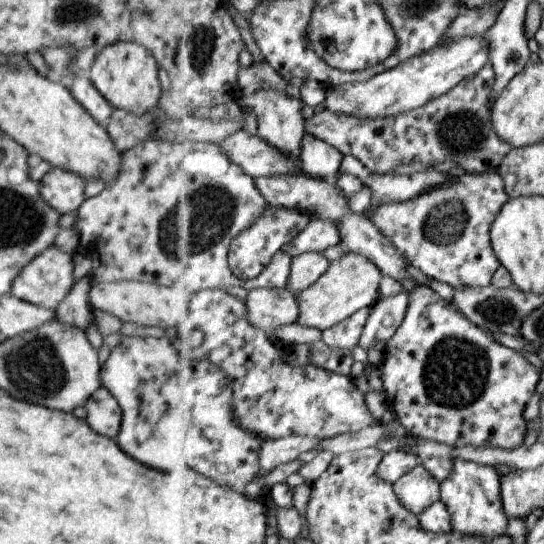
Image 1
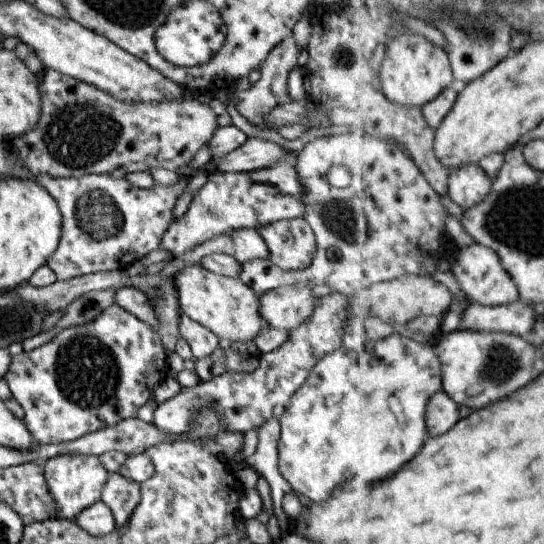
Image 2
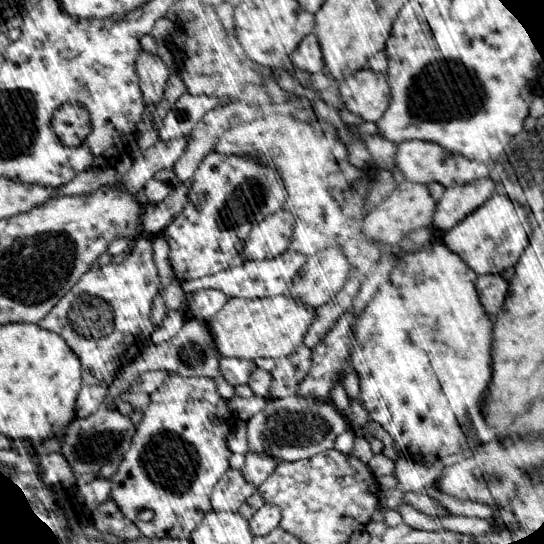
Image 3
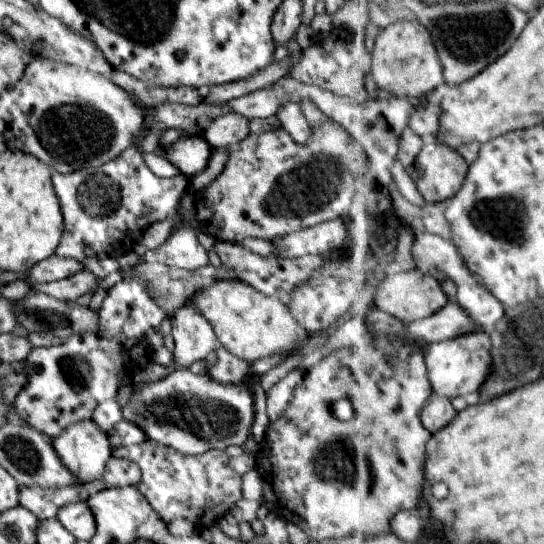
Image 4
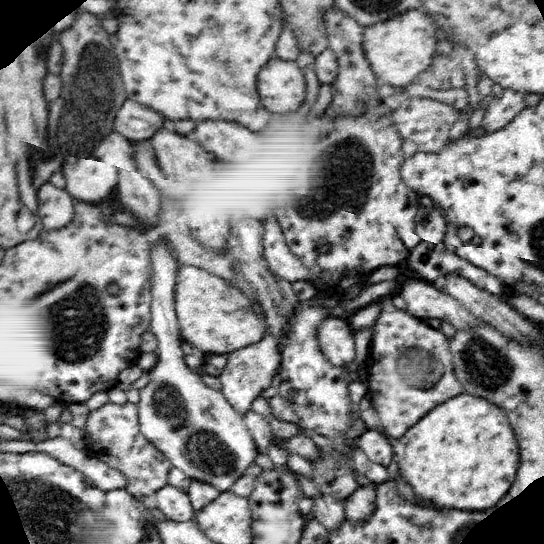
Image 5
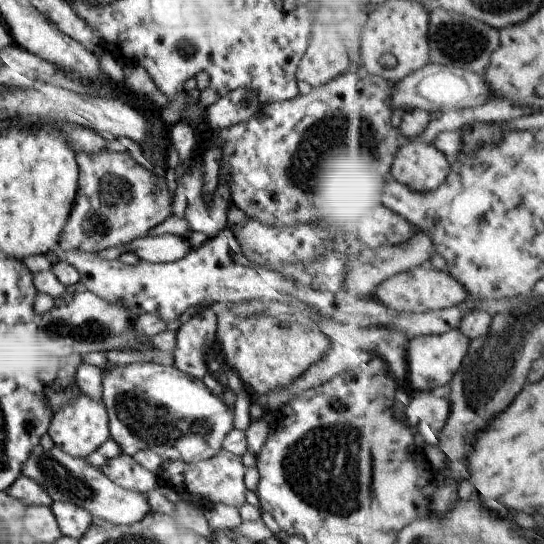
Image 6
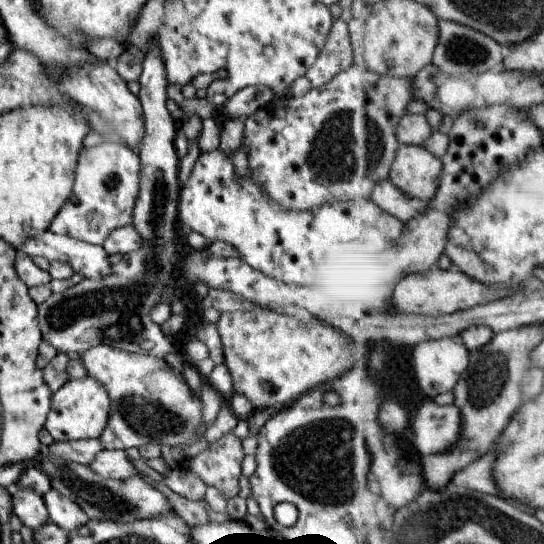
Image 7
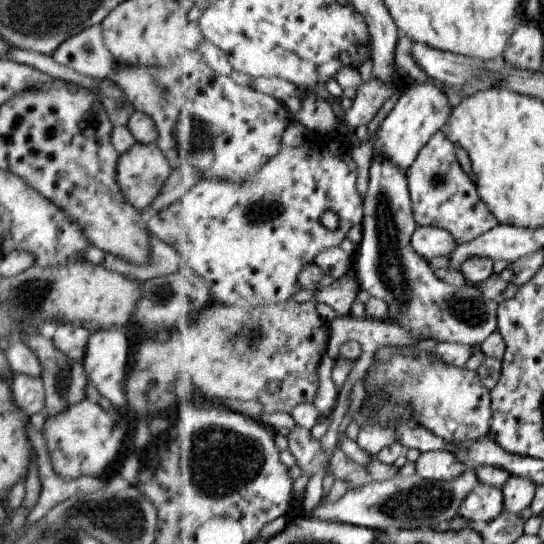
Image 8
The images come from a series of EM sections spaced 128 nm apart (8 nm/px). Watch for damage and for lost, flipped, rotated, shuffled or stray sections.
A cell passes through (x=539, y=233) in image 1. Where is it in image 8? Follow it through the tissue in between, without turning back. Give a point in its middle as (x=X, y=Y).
(x=523, y=157)

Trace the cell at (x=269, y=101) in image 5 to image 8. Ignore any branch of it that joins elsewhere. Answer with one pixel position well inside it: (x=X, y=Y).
(x=139, y=173)

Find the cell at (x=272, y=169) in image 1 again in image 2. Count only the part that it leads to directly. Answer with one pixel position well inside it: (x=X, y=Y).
(x=257, y=154)

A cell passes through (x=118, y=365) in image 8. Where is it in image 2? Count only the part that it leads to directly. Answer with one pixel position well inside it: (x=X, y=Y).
(x=479, y=368)

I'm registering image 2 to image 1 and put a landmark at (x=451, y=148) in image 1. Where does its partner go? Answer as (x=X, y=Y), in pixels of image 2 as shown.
(x=92, y=148)

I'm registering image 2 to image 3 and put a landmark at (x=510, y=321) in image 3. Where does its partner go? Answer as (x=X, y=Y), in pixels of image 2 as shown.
(x=441, y=447)

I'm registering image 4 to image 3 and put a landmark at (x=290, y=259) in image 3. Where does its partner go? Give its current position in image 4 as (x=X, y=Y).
(x=294, y=271)

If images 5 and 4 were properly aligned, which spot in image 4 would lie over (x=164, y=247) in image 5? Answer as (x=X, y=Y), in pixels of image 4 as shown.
(x=343, y=343)

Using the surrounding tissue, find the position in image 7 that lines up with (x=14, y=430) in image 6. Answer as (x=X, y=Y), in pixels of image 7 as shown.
(x=8, y=425)

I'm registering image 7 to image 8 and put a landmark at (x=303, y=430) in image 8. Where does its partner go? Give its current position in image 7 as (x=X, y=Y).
(x=240, y=430)

